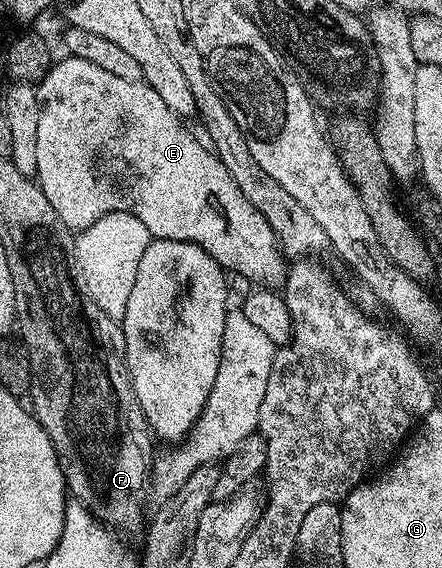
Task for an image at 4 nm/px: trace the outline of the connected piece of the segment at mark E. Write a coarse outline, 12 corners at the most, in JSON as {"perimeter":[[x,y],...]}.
{"perimeter":[[68,55],[37,84],[69,230],[132,212],[288,279],[269,222],[151,85]]}

